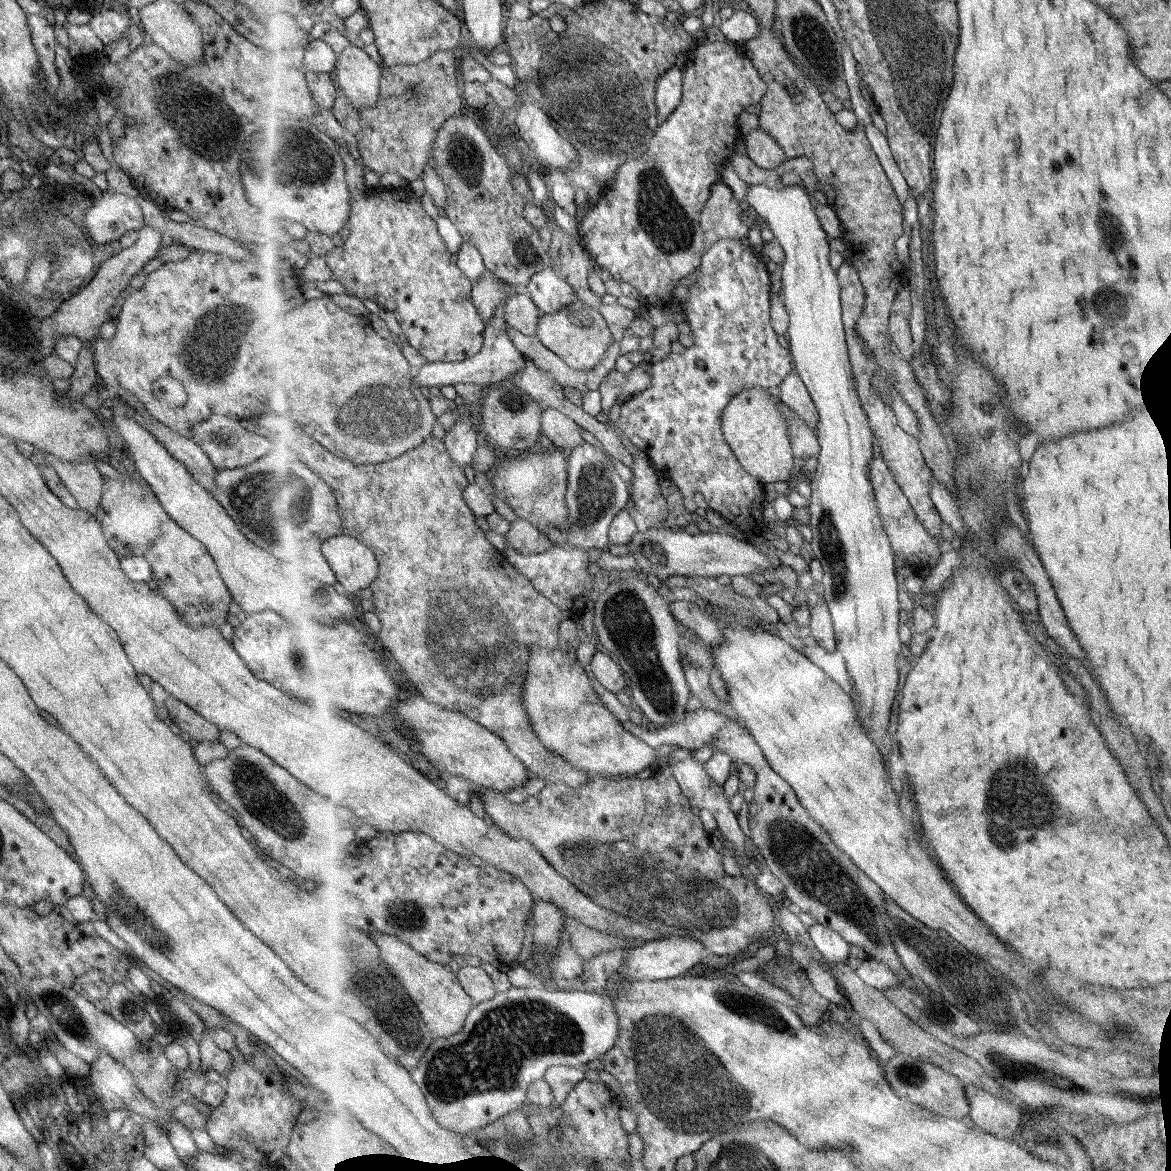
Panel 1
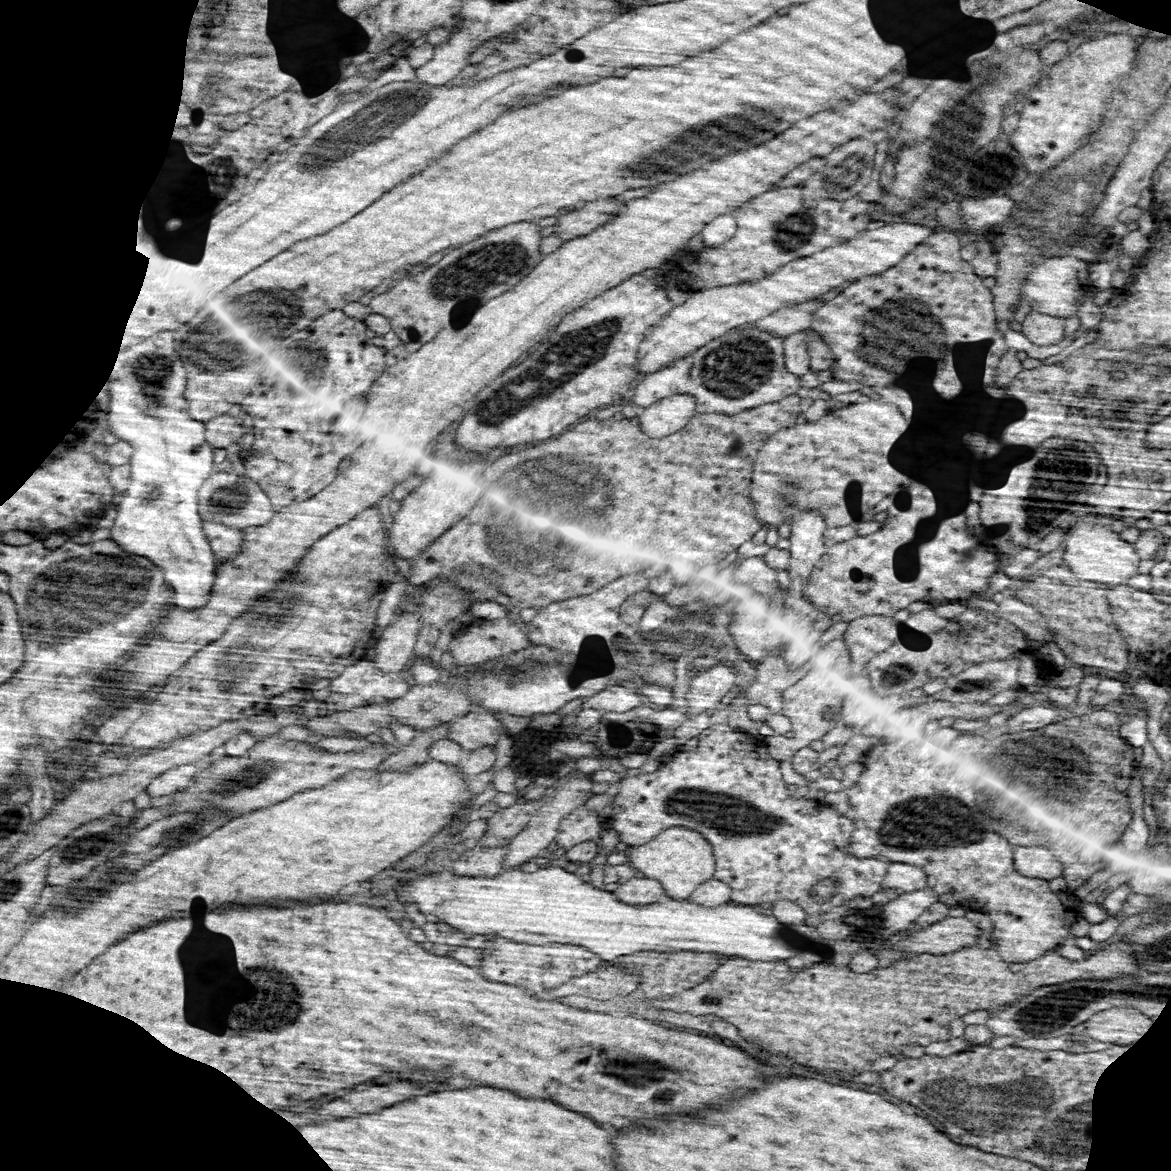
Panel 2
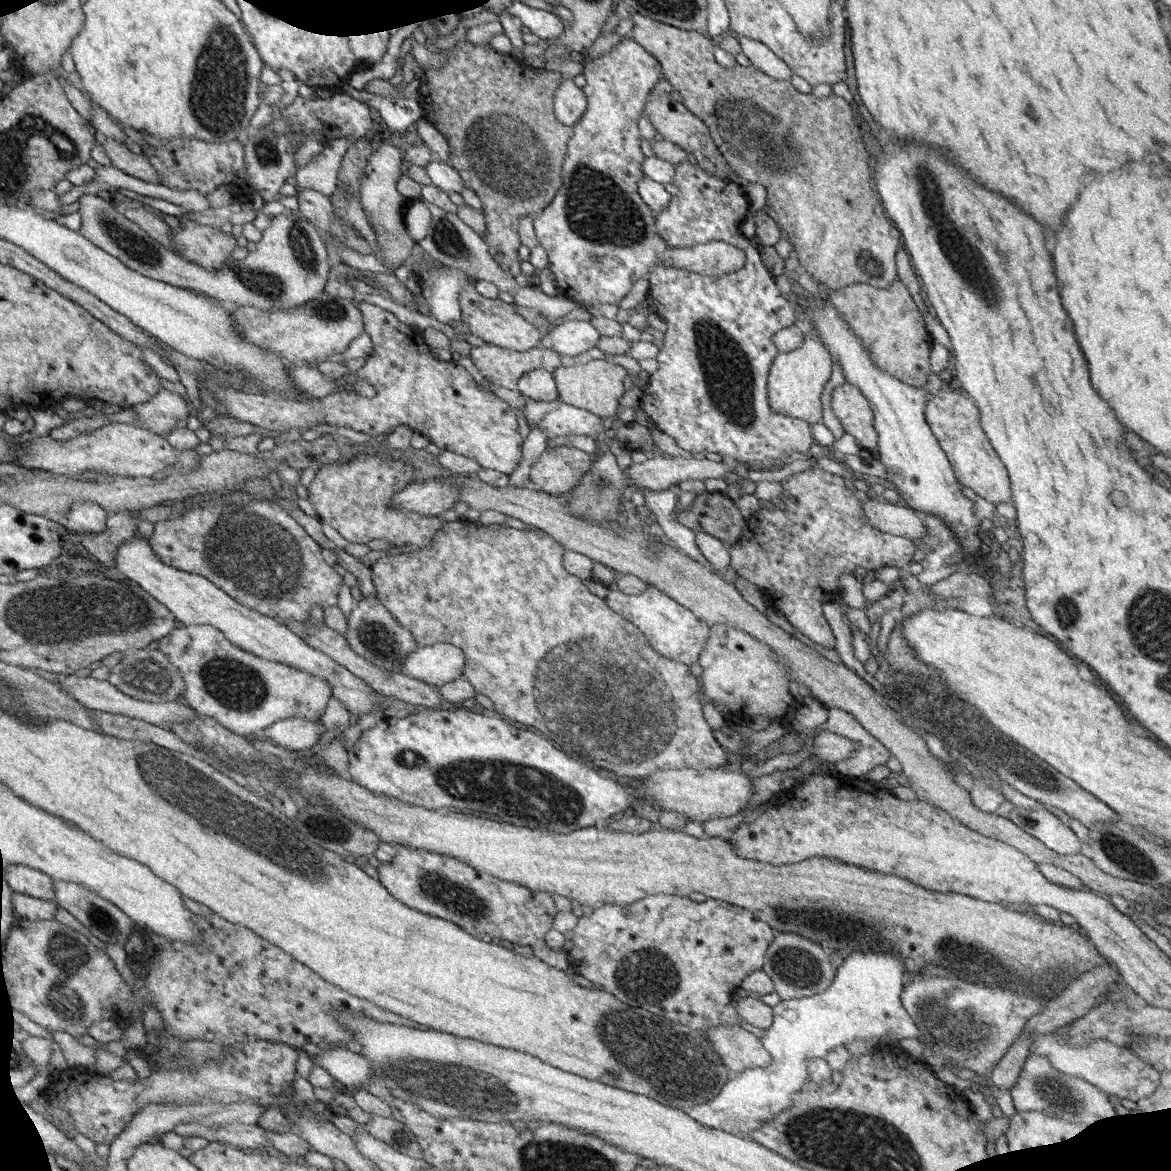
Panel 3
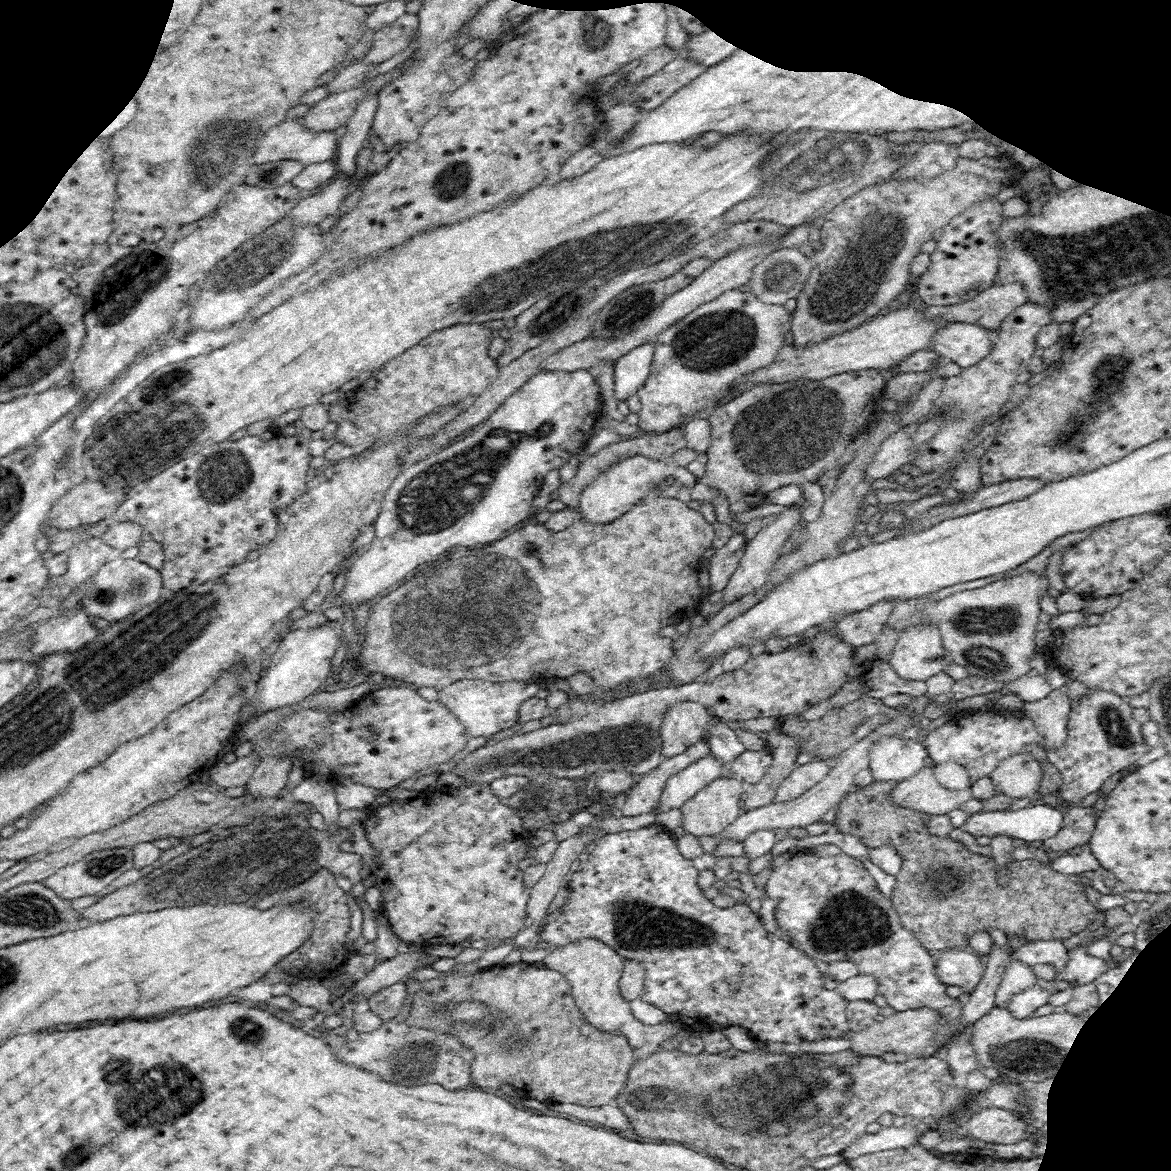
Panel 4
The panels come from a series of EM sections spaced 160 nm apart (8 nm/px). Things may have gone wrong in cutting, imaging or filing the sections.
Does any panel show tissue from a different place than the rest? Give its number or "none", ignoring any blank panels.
none

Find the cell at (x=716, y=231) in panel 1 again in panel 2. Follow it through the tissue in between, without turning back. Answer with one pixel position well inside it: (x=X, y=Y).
(x=907, y=877)

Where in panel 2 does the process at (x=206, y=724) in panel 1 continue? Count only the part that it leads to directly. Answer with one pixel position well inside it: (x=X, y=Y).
(x=575, y=223)

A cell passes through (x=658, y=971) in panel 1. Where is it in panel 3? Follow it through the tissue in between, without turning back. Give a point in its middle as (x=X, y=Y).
(x=863, y=1002)

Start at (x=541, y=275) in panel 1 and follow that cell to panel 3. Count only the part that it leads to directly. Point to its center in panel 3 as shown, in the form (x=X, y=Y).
(x=573, y=337)

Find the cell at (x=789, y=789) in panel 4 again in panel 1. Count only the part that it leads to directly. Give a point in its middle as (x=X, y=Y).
(x=481, y=201)

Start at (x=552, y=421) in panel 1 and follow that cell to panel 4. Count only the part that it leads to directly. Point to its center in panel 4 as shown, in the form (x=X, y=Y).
(x=558, y=869)

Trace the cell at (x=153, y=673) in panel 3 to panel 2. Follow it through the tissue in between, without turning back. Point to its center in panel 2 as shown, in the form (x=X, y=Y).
(x=847, y=168)

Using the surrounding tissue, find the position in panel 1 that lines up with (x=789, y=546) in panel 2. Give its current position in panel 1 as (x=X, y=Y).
(x=434, y=396)

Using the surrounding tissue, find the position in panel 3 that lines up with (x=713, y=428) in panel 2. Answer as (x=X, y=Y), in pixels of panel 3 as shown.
(x=436, y=622)

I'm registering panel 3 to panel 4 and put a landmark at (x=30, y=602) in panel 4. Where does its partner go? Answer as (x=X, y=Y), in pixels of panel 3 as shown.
(x=869, y=1042)

